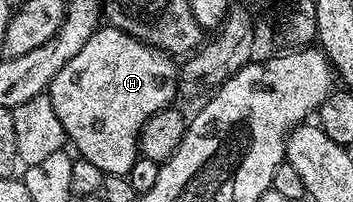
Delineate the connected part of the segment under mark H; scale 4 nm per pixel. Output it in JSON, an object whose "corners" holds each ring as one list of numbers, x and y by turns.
{"corners":[[111,24,101,25,92,35,90,40,86,40,86,44,82,44,79,52,71,58,66,65,58,72,58,76,54,76,54,80,47,88,48,99,54,104,54,113,57,114,58,120,62,120,62,128,64,129,64,137,69,143,76,145,75,153,81,158,90,160,90,164,94,164,104,174,126,174,130,172,130,168,134,168,136,159,141,157,140,152,140,133,146,124,146,120,150,120,150,116,154,116,158,112,169,109,173,105,172,97,178,94,178,66,169,55,163,50,157,50,156,47,148,45,146,42,140,42,134,36,130,36,126,32,122,32,117,26]]}

